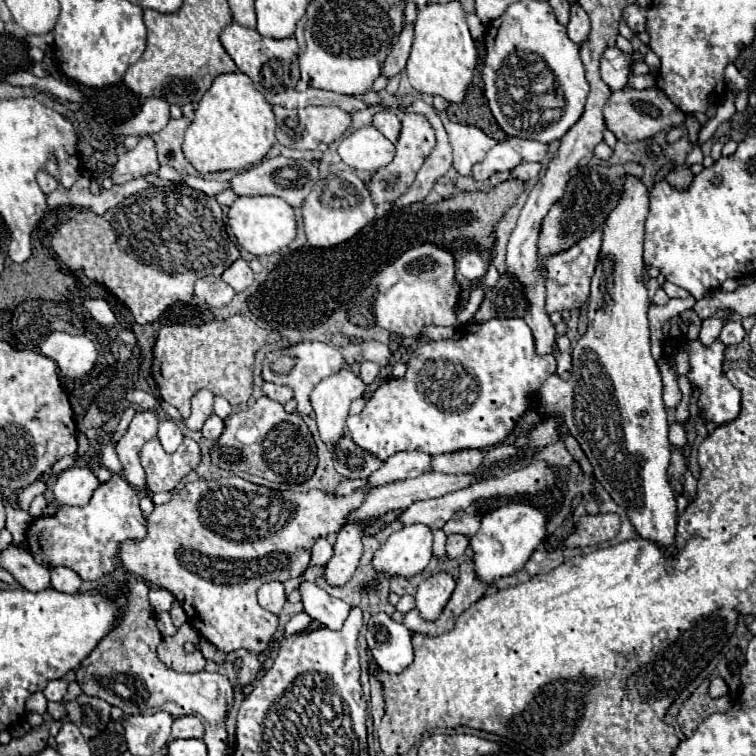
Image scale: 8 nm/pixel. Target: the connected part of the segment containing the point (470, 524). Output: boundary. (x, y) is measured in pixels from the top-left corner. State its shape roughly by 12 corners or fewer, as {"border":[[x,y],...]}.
{"border":[[463,515],[457,521],[445,523],[445,535],[463,533],[475,535],[481,519]]}

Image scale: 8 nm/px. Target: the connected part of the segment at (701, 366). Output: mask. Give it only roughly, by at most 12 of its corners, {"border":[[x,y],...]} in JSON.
{"border":[[667,339],[663,355],[689,353],[687,379],[701,391],[701,419],[717,427],[737,419],[741,391],[723,371],[719,339]]}

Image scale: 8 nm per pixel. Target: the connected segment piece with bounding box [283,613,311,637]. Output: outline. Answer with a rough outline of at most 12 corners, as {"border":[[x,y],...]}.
{"border":[[299,613],[285,625],[285,635],[303,631],[311,617]]}

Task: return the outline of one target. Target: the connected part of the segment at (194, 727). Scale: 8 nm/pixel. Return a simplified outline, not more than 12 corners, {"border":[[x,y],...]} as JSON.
{"border":[[195,715],[175,719],[171,739],[201,739]]}

